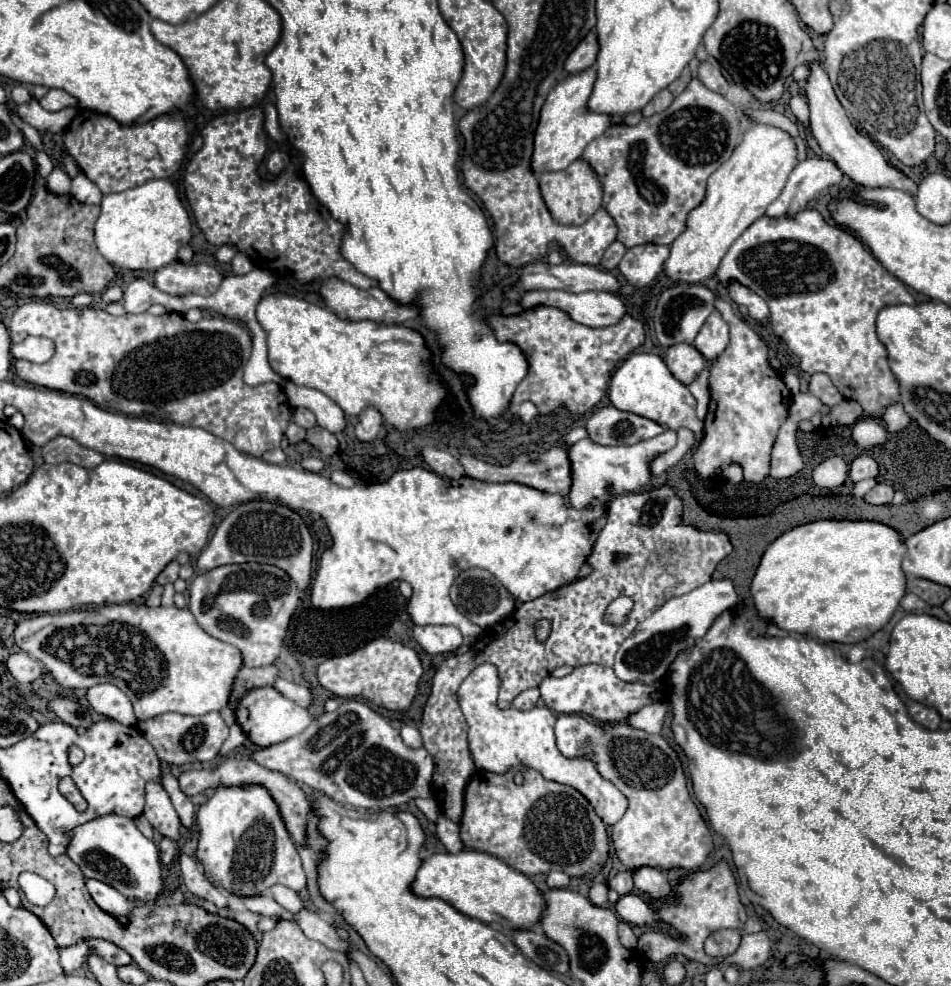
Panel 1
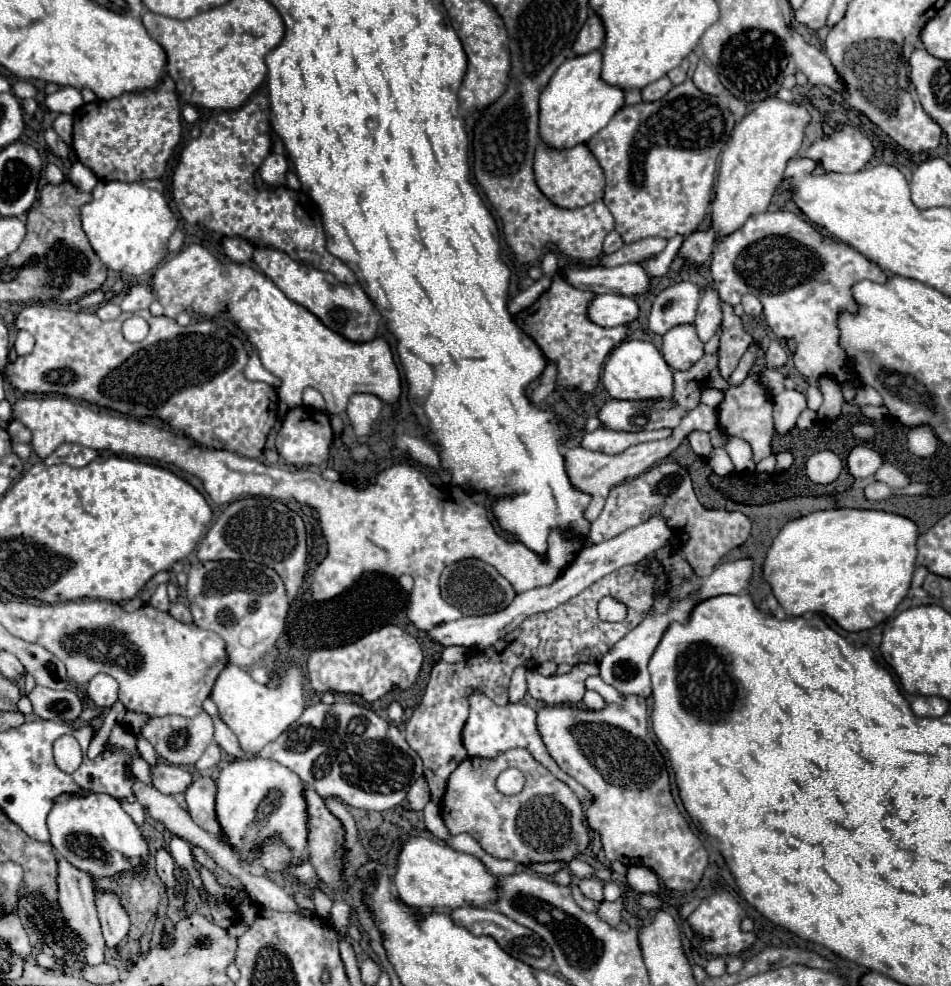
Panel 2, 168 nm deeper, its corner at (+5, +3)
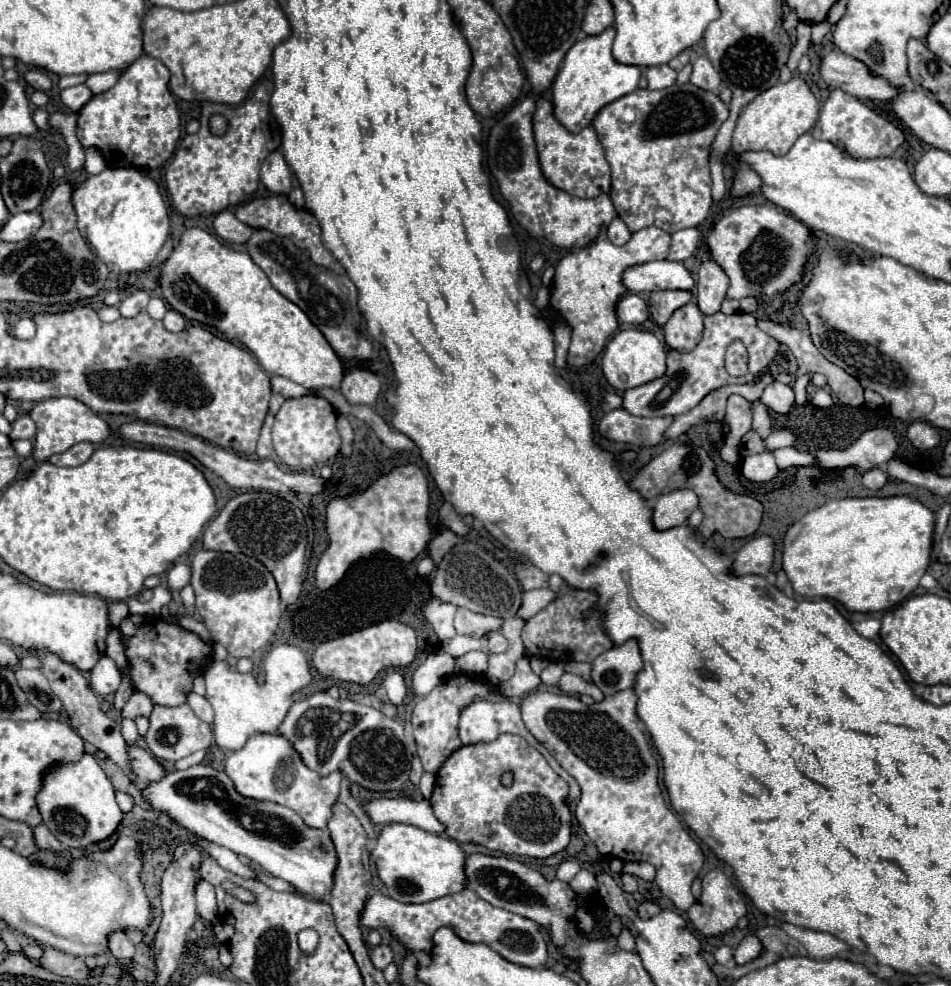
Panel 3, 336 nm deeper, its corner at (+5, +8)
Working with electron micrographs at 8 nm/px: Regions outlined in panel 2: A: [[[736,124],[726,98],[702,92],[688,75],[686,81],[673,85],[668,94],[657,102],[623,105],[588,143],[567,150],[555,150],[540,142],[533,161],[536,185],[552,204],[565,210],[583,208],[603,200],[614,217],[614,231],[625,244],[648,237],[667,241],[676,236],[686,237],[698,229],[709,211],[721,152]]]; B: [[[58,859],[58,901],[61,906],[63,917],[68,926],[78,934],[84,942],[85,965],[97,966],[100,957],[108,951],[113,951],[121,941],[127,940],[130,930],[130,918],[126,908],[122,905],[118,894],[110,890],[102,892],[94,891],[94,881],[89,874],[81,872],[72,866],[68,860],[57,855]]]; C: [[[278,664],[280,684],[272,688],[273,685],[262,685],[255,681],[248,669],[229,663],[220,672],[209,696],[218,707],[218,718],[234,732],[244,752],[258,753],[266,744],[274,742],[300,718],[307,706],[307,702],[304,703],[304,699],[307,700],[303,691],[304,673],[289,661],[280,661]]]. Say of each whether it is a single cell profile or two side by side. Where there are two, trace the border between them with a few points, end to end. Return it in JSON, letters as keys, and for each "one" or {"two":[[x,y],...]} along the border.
{"A":{"two":[[587,143],[586,146],[597,161],[604,177],[603,199]]},"B":{"two":[[94,891],[93,903],[103,940],[108,950]]},"C":"one"}

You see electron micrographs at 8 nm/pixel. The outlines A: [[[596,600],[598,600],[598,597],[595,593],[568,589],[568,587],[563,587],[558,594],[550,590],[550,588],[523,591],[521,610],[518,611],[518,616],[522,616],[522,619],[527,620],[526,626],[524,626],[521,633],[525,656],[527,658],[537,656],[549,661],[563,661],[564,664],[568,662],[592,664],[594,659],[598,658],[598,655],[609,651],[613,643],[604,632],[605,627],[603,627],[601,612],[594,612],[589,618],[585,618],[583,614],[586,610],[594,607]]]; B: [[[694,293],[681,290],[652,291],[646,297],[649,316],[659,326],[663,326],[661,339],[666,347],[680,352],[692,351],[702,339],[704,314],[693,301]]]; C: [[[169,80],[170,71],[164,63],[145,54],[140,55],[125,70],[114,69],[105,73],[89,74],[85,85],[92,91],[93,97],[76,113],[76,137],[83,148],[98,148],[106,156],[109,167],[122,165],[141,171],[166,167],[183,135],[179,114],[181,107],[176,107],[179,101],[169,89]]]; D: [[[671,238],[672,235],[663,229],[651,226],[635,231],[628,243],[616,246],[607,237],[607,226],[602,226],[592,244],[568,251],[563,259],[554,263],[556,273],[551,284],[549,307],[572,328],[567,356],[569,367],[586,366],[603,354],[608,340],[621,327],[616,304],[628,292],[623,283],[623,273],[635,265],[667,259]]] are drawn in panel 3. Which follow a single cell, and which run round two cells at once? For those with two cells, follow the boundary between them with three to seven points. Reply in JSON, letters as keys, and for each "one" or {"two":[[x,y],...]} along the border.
{"A":{"two":[[557,594],[542,608],[527,620]]},"B":{"two":[[692,301],[680,306],[663,325]]},"C":{"two":[[123,70],[118,80],[112,86],[93,95]]},"D":"one"}

